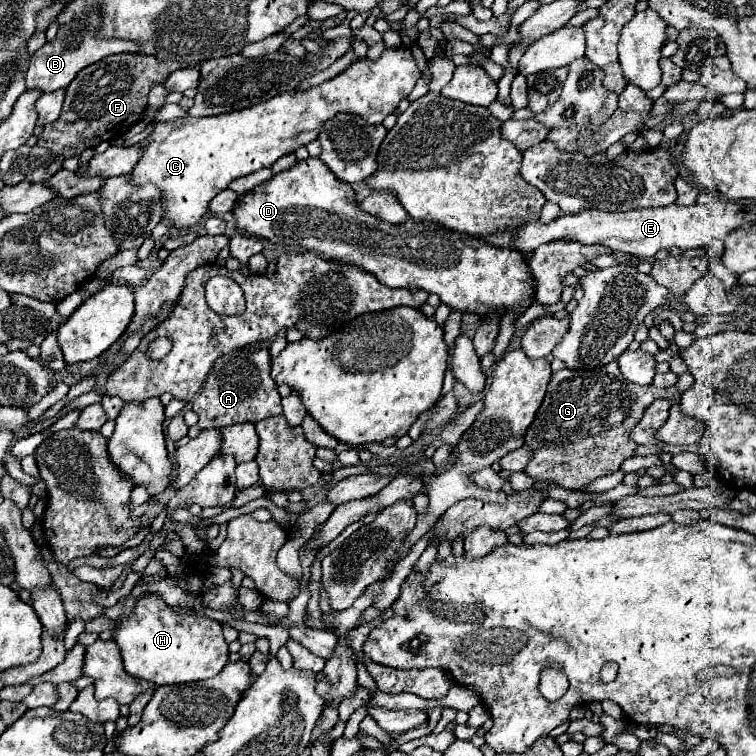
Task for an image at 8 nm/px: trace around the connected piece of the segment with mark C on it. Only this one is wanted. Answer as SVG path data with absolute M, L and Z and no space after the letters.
M408 48L384 50L380 60L358 60L336 78L304 92L284 92L258 106L220 116L188 116L156 122L148 136L150 142L142 148L140 160L130 172L130 184L158 186L162 200L166 200L162 220L170 222L174 228L192 228L200 222L204 212L208 212L214 194L226 190L234 178L272 166L280 156L318 138L322 122L340 110L366 116L370 124L382 124L382 120L398 108L400 100L412 92L418 78L420 70Z

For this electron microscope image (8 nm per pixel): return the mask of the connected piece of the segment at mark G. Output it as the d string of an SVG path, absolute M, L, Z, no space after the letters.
M616 362L598 370L564 368L552 372L544 402L526 432L524 446L532 450L532 458L524 474L534 480L552 480L566 490L580 490L600 476L618 472L620 464L634 456L636 442L630 438L630 430L646 408L660 398L678 404L680 392L676 386L656 388L628 382Z

